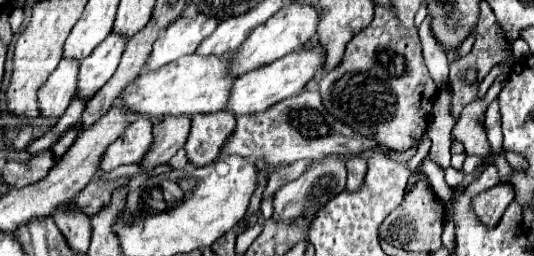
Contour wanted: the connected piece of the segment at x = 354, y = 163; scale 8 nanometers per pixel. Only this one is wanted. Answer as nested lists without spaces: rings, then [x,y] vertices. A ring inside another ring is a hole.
[[[354,156],[346,162],[348,166],[348,190],[356,190],[360,188],[360,184],[364,182],[364,172],[366,172],[366,160],[362,156]]]

